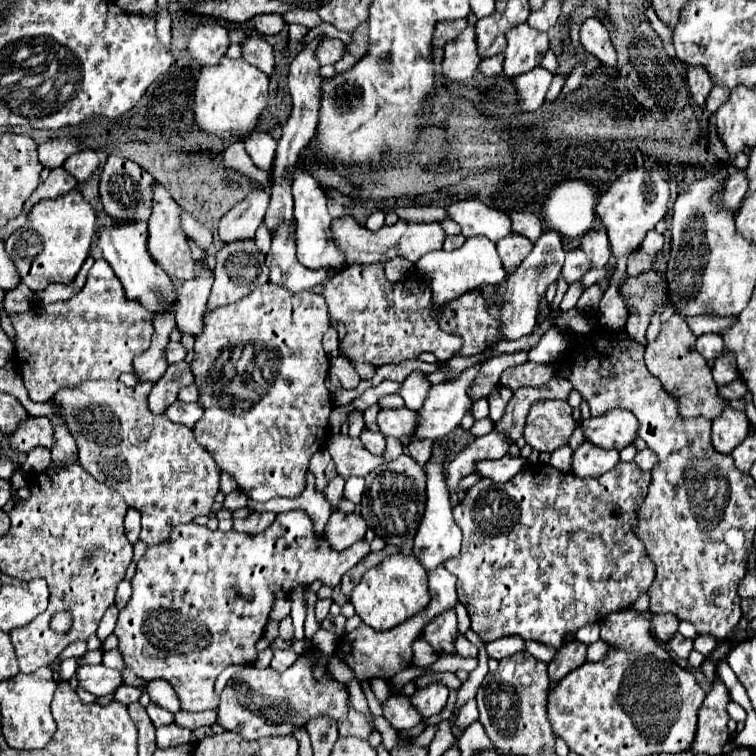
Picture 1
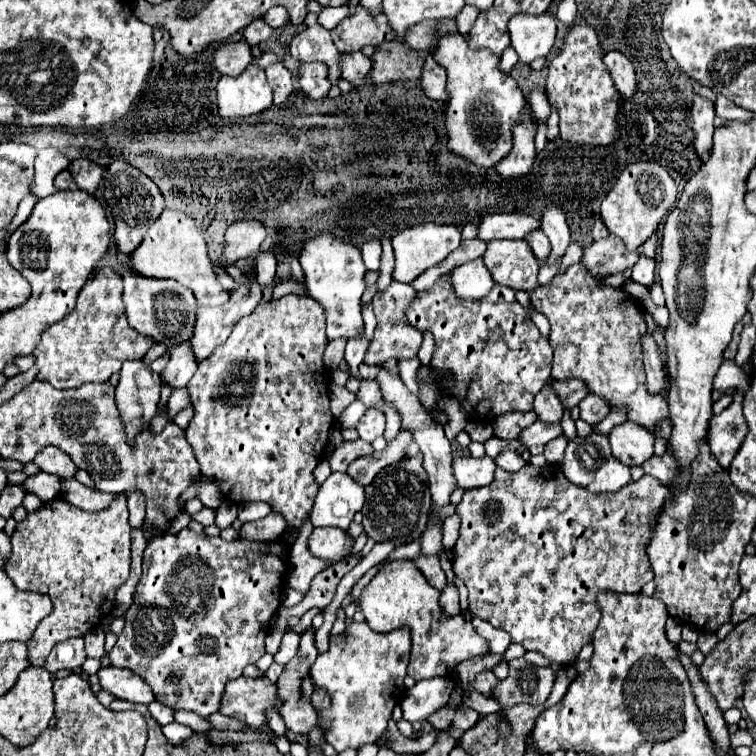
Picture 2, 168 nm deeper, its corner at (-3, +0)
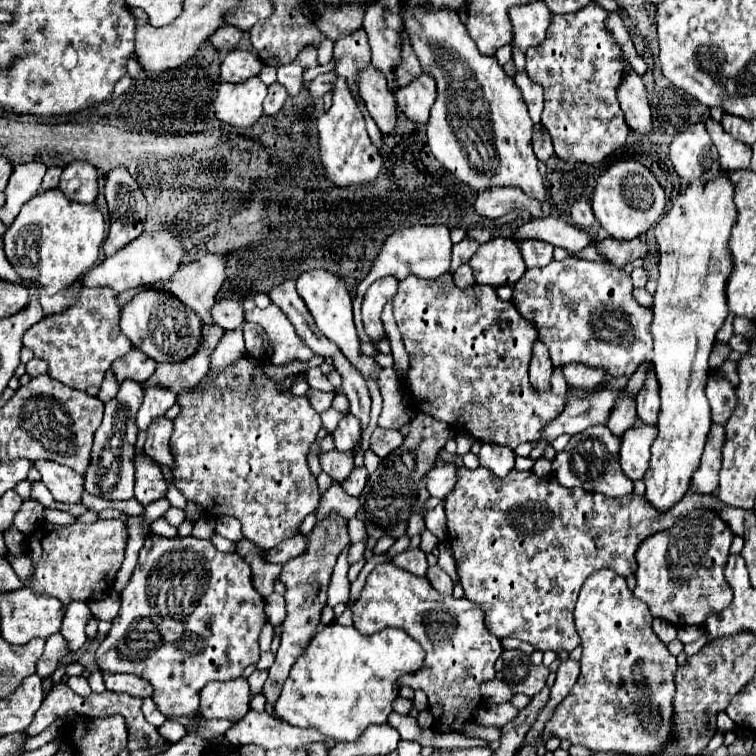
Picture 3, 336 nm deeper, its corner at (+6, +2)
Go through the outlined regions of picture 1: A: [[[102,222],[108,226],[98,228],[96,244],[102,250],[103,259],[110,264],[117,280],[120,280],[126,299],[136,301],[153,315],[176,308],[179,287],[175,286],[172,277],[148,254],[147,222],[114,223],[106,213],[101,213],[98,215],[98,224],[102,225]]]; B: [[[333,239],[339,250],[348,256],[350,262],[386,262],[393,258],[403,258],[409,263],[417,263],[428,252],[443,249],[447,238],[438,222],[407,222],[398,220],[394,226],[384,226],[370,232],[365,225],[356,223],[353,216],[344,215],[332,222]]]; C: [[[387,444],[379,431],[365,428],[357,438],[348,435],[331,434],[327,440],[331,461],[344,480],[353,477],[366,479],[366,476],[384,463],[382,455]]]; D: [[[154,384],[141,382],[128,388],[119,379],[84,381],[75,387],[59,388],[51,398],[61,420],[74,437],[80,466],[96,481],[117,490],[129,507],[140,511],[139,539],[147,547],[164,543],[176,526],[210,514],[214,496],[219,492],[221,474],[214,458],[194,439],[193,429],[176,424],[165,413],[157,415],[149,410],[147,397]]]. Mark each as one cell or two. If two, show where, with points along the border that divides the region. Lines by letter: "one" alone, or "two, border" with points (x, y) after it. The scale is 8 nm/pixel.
A: one
B: one
C: two, border (359, 437), (359, 441), (372, 454), (381, 455)
D: one

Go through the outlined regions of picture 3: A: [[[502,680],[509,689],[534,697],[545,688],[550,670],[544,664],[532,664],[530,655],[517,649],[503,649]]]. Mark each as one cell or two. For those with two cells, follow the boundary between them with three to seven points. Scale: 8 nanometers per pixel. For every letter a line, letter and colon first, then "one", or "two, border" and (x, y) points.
A: one

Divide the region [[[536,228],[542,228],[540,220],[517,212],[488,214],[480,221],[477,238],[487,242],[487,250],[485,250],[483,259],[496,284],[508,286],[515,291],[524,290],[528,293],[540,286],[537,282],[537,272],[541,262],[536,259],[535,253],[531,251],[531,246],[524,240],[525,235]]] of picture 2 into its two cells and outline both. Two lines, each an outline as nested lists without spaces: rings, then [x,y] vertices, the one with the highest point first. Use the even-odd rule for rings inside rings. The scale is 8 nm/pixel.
[[[488,214],[478,225],[477,238],[485,243],[496,239],[524,239],[536,228],[542,228],[541,221],[528,214]]]
[[[524,239],[491,240],[483,259],[496,284],[528,293],[540,286],[537,272],[541,262]]]

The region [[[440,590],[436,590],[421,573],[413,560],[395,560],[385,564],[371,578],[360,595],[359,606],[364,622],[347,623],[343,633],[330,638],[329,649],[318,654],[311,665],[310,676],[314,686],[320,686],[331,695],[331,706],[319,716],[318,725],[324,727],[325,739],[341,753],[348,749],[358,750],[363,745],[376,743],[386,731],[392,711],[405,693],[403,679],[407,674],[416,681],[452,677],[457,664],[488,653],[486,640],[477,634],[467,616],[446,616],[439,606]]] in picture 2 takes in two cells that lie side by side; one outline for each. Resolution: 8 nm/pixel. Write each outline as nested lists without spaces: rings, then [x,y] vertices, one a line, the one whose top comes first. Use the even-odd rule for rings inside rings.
[[[395,560],[385,564],[371,578],[360,595],[359,606],[364,622],[375,632],[388,633],[408,626],[412,639],[408,674],[416,681],[452,677],[457,664],[488,653],[486,640],[477,634],[467,616],[446,616],[439,606],[440,590],[436,590],[413,560]]]
[[[351,621],[343,633],[330,638],[327,652],[317,655],[311,665],[311,681],[331,695],[331,706],[321,713],[318,725],[324,727],[326,742],[337,752],[359,751],[363,745],[380,740],[392,719],[393,707],[405,693],[403,679],[408,674],[411,649],[408,626],[379,633],[365,622]]]

